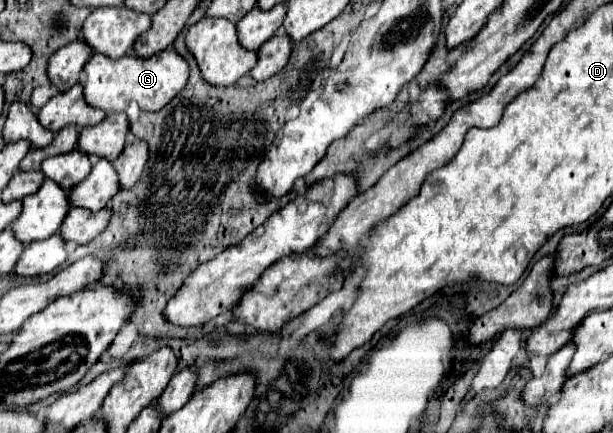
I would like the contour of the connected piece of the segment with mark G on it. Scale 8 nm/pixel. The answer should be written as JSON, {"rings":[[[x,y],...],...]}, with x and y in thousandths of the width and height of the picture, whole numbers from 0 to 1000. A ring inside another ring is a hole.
{"rings":[[[282,109],[259,118],[243,136],[223,127],[204,127],[194,136],[178,136],[168,122],[152,122],[135,159],[135,215],[148,247],[168,256],[207,256],[214,233],[223,233],[233,256],[259,256],[272,242],[308,182],[308,145]]]}

